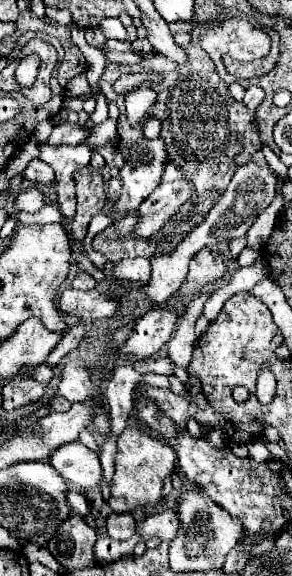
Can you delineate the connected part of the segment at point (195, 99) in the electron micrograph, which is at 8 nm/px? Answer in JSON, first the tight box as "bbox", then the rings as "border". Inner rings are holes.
{"bbox":[101,23,261,225],"border":[[[203,23],[193,29],[193,33],[191,33],[193,41],[185,49],[187,57],[189,57],[189,61],[185,65],[177,65],[175,61],[169,61],[167,57],[161,57],[159,53],[152,51],[143,56],[141,63],[126,65],[108,62],[107,69],[101,77],[101,89],[107,97],[107,101],[121,107],[121,115],[119,115],[119,123],[117,123],[119,125],[119,151],[123,153],[123,159],[127,159],[129,147],[133,143],[137,143],[141,135],[139,135],[139,129],[131,129],[129,123],[125,121],[123,93],[117,93],[113,89],[113,83],[119,79],[121,73],[141,73],[151,70],[149,73],[161,75],[159,83],[145,81],[147,83],[145,87],[155,89],[159,95],[159,103],[153,113],[159,121],[163,121],[161,137],[167,147],[167,161],[175,163],[183,171],[183,177],[193,185],[195,197],[199,199],[193,205],[189,217],[185,217],[185,221],[191,225],[199,225],[201,221],[205,221],[205,215],[209,213],[209,209],[219,201],[221,193],[225,193],[229,175],[235,173],[235,155],[241,151],[241,145],[237,143],[237,135],[243,135],[245,141],[261,141],[257,131],[253,129],[255,113],[231,97],[227,85],[217,75],[213,59],[201,49],[199,39],[209,27],[211,25]],[[223,163],[229,165],[227,173],[221,171]]]}

